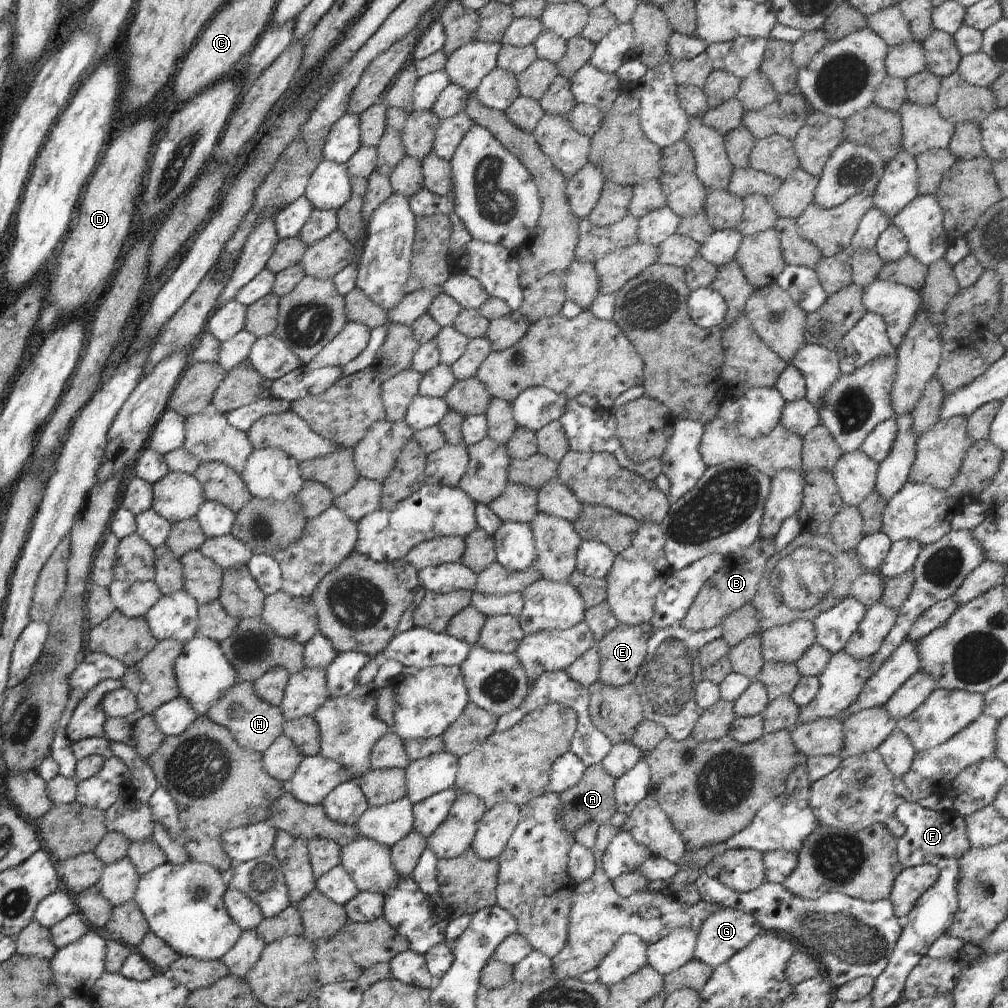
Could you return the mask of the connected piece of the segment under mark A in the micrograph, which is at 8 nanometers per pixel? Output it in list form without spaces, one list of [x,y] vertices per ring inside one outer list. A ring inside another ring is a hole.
[[[602,763],[587,767],[582,780],[575,787],[561,792],[558,796],[562,801],[561,819],[572,834],[576,829],[590,821],[597,822],[599,826],[607,825],[610,822],[610,818],[617,812],[615,778],[606,772]]]

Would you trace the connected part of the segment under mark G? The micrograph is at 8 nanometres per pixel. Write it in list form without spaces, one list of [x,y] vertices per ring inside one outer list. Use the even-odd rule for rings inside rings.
[[[724,907],[703,922],[697,936],[695,958],[715,969],[762,932],[759,922],[750,914]]]

